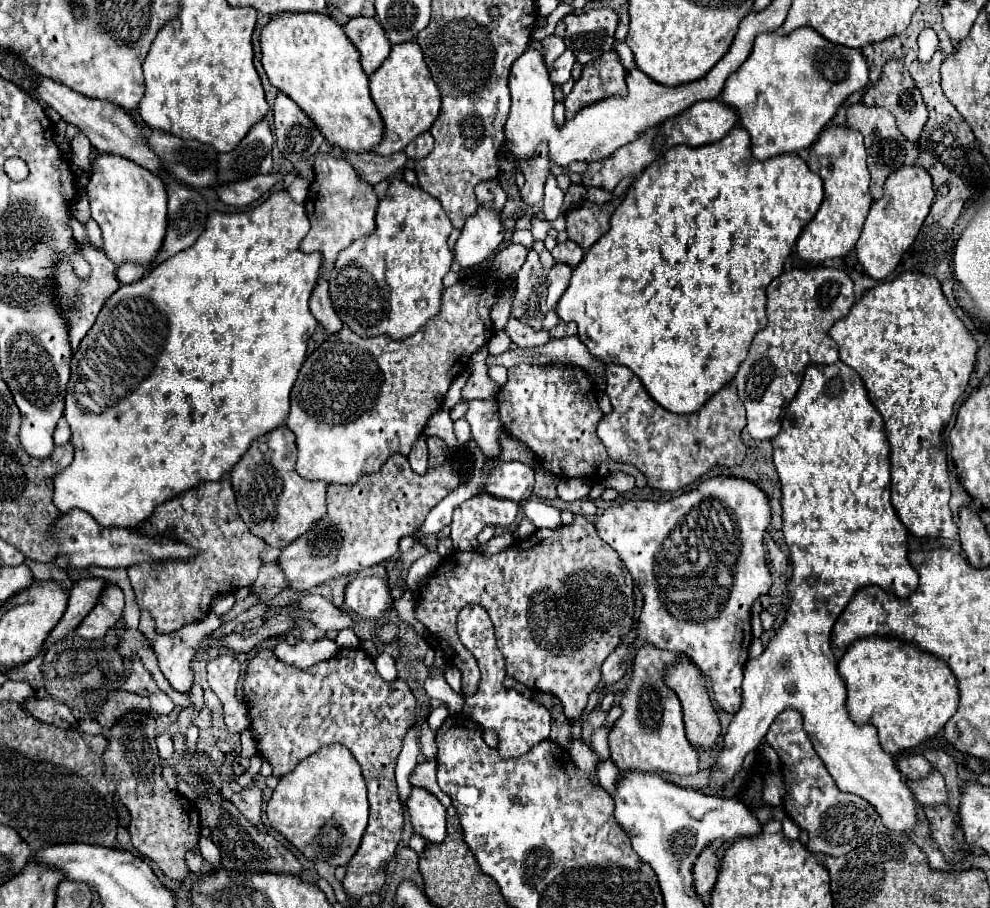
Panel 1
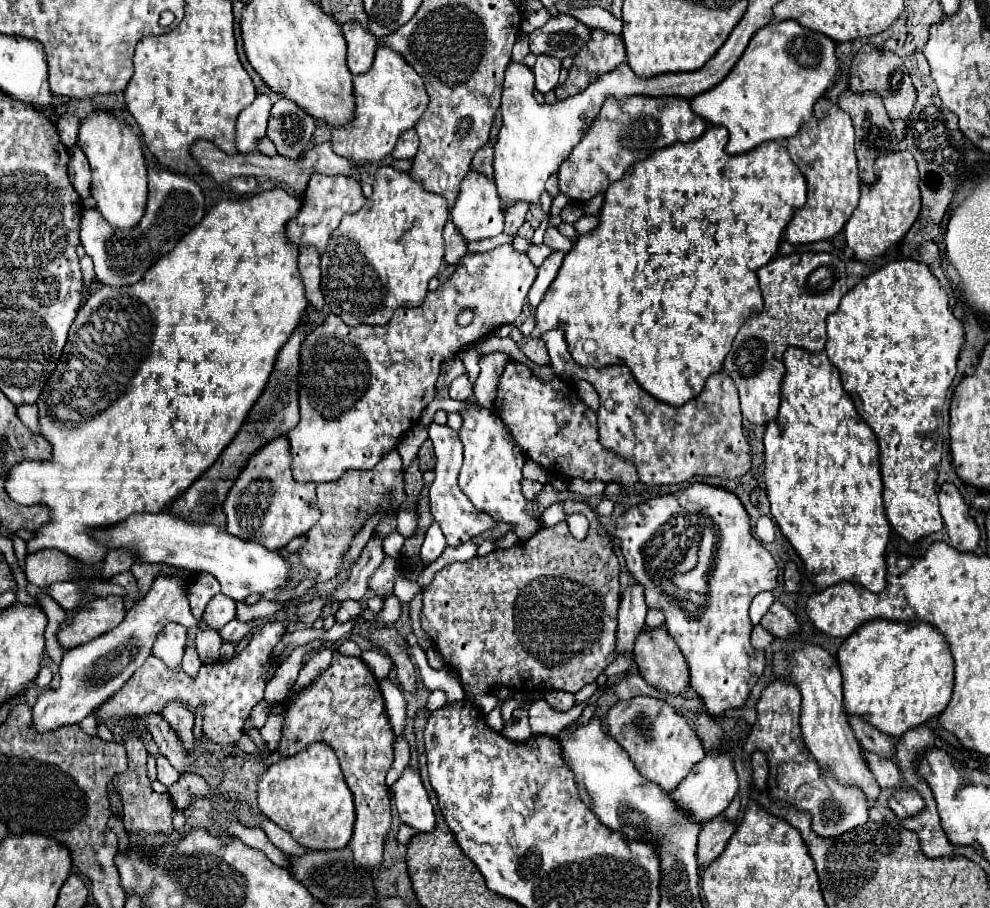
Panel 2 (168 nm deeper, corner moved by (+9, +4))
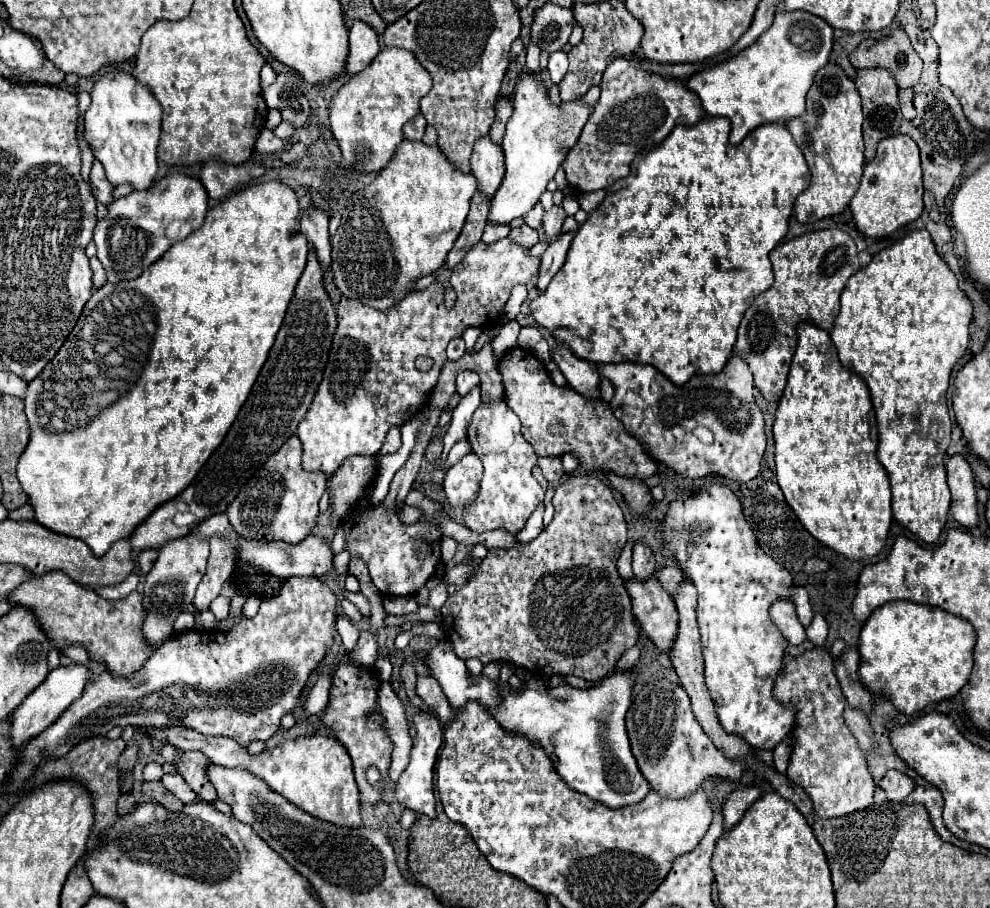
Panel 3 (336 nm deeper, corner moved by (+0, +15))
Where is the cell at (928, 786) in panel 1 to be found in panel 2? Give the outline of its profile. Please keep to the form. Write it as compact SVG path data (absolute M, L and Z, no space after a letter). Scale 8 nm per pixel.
M864 751L864 757L870 765L870 771L874 773L876 781L880 783L880 787L898 787L900 781L904 781L902 777L902 771L898 769L898 765L894 761L886 761L886 759L880 759L876 755L870 755Z

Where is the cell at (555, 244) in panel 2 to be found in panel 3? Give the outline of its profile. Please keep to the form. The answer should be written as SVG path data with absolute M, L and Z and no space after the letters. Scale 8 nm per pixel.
M553 206L551 210L545 212L543 216L543 232L545 232L545 238L547 240L553 240L555 236L561 234L561 224L565 220L565 210L561 206Z

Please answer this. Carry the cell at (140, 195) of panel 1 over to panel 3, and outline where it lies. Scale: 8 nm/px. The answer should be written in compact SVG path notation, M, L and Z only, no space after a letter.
M111 70L93 84L91 106L85 112L85 138L95 154L95 158L105 166L107 178L113 184L133 184L135 190L147 190L157 174L157 144L161 136L161 104L155 100L153 92L135 80L133 74Z

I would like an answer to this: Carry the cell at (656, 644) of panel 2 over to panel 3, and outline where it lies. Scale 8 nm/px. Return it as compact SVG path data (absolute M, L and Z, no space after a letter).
M657 572L645 580L631 576L625 586L633 600L633 614L643 632L655 642L659 652L669 652L677 636L679 618L671 596L659 584Z

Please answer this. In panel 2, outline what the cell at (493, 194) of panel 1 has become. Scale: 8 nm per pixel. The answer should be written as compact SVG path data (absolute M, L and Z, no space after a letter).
M490 143L484 145L484 147L474 155L474 159L472 159L472 171L480 173L480 175L484 175L484 177L488 177L488 179L494 179L492 155L494 155L492 145L490 145Z

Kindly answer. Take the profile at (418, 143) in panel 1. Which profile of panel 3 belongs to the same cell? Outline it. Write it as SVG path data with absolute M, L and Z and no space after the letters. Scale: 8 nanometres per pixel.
M417 114L413 120L409 120L405 126L403 126L403 134L407 140L421 140L423 138L423 132L425 132L425 118L421 114Z

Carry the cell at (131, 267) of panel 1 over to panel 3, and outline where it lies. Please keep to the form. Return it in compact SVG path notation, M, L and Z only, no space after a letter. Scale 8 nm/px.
M169 174L155 182L155 186L149 190L131 192L125 198L117 198L109 206L109 216L97 222L93 234L97 244L97 258L107 272L107 282L119 284L125 280L135 280L175 242L197 230L203 224L205 214L207 192L203 190L203 184L183 174Z

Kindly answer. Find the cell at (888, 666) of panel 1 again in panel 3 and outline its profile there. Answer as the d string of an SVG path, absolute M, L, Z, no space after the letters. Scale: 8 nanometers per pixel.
M887 602L877 608L859 634L859 678L869 692L887 696L903 714L953 698L969 680L973 668L973 626L941 608L915 602Z

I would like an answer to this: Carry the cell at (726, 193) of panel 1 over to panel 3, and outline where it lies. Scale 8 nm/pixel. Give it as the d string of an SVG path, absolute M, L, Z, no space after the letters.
M717 116L701 118L693 126L675 126L671 136L667 136L661 144L657 144L645 154L639 154L633 166L635 166L633 172L627 178L619 180L615 186L611 186L607 190L605 200L579 226L563 268L551 280L547 290L541 292L535 300L531 300L529 304L531 316L535 318L539 326L547 328L553 338L569 346L569 350L581 360L589 360L595 364L615 364L615 362L653 364L659 372L663 372L675 384L685 384L695 374L717 374L719 370L723 370L725 362L729 360L733 352L737 328L745 310L761 292L765 292L773 284L769 252L787 234L787 222L793 212L795 198L809 184L809 166L801 150L797 148L791 132L785 128L785 124L779 124L779 122L761 124L751 134L747 134L739 146L731 146L729 144L729 120L717 118Z

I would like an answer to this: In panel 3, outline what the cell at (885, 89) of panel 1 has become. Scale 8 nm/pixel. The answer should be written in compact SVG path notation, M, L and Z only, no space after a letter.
M901 28L877 42L863 40L855 52L849 54L849 60L855 68L887 68L899 88L915 86L921 76L921 58Z

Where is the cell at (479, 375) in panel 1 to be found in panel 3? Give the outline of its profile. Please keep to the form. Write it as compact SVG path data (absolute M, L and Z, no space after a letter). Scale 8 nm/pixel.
M465 370L465 372L461 372L459 376L457 376L457 392L461 394L461 396L465 396L471 388L475 388L479 384L479 376L477 376L477 372L473 372L473 370Z

